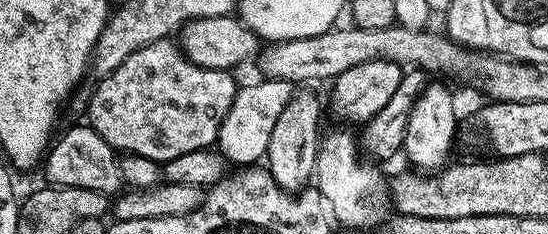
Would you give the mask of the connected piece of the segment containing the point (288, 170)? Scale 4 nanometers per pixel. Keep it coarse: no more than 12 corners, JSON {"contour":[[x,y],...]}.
{"contour":[[298,90],[271,131],[265,163],[285,192],[316,172],[321,103]]}

